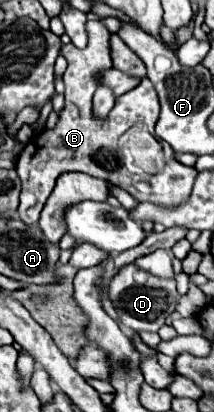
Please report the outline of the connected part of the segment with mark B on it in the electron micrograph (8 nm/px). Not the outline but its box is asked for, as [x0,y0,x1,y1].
[16,20,198,226]

